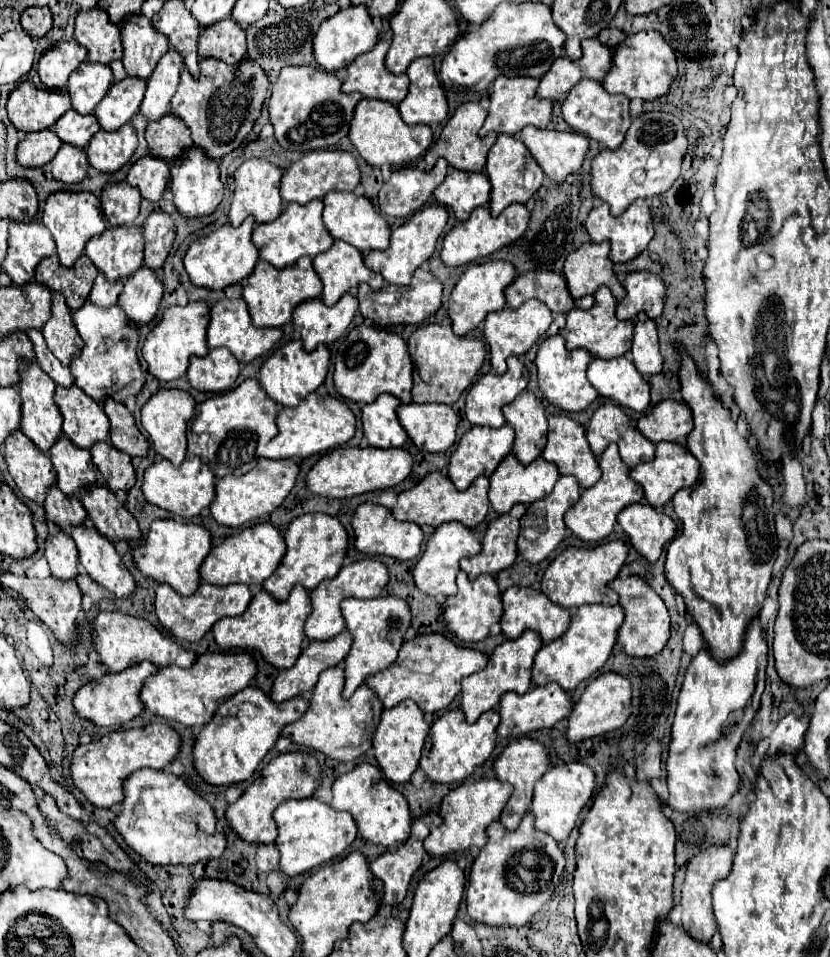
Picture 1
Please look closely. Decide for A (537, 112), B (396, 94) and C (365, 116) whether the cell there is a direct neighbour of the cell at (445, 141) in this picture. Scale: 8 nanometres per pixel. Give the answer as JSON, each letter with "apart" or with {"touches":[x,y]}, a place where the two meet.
{"A":{"touches":[482,125]},"B":"apart","C":{"touches":[427,150]}}

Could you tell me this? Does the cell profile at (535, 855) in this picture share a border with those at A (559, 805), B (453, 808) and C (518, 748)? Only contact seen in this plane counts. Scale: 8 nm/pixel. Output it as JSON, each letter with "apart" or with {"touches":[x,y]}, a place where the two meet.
{"A":{"touches":[542,831]},"B":{"touches":[486,834]},"C":{"touches":[516,827]}}

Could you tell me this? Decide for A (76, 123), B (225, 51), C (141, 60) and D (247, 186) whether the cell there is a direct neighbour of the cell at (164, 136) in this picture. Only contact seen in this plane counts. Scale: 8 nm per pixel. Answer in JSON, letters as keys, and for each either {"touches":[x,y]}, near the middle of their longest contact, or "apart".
{"A":"apart","B":"apart","C":"apart","D":"apart"}

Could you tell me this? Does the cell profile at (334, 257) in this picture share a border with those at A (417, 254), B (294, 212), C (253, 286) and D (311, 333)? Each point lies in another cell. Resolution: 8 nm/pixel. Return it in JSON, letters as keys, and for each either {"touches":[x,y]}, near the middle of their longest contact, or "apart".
{"A":{"touches":[372,270]},"B":{"touches":[325,250]},"C":{"touches":[318,276]},"D":{"touches":[334,303]}}

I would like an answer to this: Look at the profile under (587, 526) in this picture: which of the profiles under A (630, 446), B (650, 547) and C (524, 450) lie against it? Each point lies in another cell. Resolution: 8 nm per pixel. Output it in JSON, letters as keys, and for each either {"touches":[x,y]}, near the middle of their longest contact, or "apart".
{"A":{"touches":[618,453]},"B":{"touches":[624,507]},"C":"apart"}

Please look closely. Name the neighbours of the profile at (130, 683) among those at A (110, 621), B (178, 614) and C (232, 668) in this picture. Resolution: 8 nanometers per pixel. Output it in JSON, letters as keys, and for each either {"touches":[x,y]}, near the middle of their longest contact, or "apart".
{"A":{"touches":[134,664]},"B":"apart","C":{"touches":[141,686]}}

